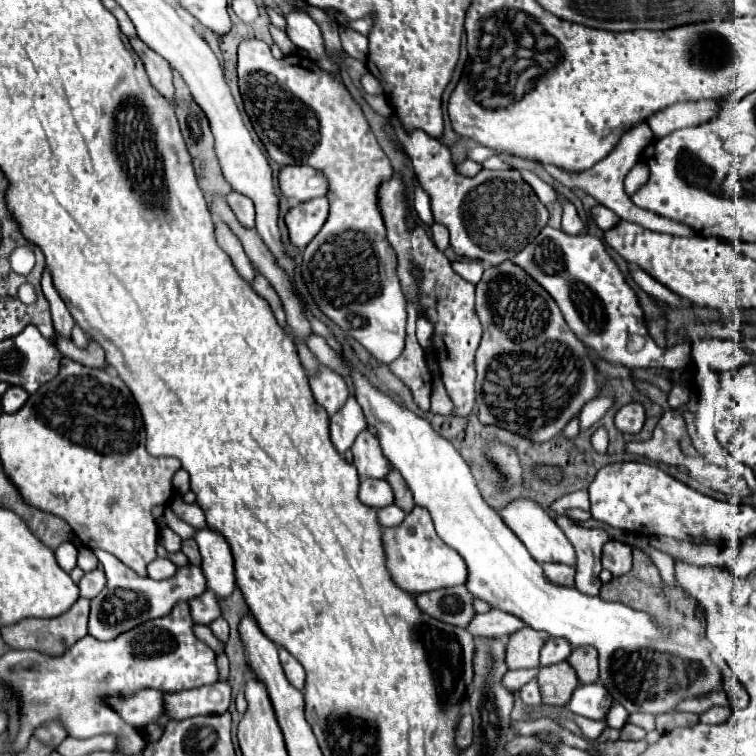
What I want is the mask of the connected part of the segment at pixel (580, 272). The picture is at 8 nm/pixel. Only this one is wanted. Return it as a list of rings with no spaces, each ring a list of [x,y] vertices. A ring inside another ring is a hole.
[[[545,227],[535,241],[515,255],[513,263],[521,265],[543,289],[547,289],[577,339],[601,359],[629,369],[653,367],[675,371],[687,367],[691,345],[677,343],[673,347],[657,347],[653,343],[637,297],[605,251],[601,239],[591,235],[567,235],[559,229]]]

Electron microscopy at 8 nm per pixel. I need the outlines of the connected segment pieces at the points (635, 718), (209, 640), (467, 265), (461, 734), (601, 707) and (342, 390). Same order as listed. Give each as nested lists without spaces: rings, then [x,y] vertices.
[[[633,713],[633,715],[629,715],[629,723],[639,725],[639,727],[643,727],[645,731],[655,729],[655,717],[653,717],[653,715],[647,715],[647,713]]]
[[[193,625],[193,633],[195,633],[195,637],[197,639],[201,639],[203,643],[207,643],[207,645],[211,645],[213,649],[215,649],[215,653],[219,655],[219,653],[223,653],[223,643],[221,641],[217,641],[215,639],[215,635],[211,633],[211,629],[207,627],[207,625]]]
[[[471,259],[455,261],[455,263],[451,263],[451,267],[453,267],[453,271],[457,271],[457,273],[459,273],[465,281],[469,281],[469,283],[477,283],[477,281],[481,279],[481,273],[485,271],[483,263],[471,261]]]
[[[465,713],[455,731],[455,745],[457,749],[465,749],[469,747],[469,741],[473,741],[473,719],[469,713]]]
[[[591,683],[591,685],[579,685],[573,691],[567,707],[577,715],[599,721],[605,717],[611,703],[613,703],[613,697],[609,697],[609,691],[599,683]]]
[[[319,367],[319,373],[309,379],[315,401],[329,413],[335,415],[347,401],[349,391],[345,381],[327,367]]]

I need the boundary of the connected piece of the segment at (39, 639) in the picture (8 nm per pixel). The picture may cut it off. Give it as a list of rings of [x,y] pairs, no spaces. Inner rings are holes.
[[[81,597],[81,599],[77,599],[77,603],[67,613],[63,613],[59,617],[53,617],[53,619],[23,619],[15,625],[1,629],[1,635],[3,635],[3,641],[11,649],[33,649],[33,651],[39,651],[43,655],[59,657],[71,645],[75,645],[75,641],[79,641],[81,637],[87,635],[87,617],[89,617],[89,599]]]

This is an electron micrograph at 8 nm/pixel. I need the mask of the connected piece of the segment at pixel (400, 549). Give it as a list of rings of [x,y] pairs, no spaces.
[[[419,505],[405,517],[401,525],[383,529],[383,547],[387,551],[387,571],[393,583],[411,595],[465,583],[465,561],[455,549],[447,547],[437,537],[429,511]]]

